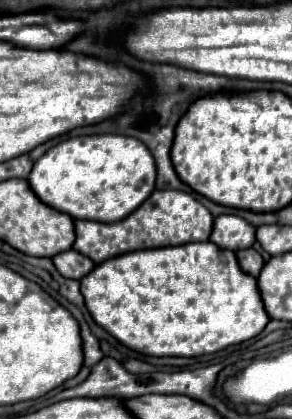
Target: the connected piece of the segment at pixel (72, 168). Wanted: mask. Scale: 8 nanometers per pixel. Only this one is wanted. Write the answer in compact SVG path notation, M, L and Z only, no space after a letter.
M82 135L66 139L50 147L32 167L28 183L36 191L42 203L54 207L56 211L68 213L72 219L90 219L90 221L120 221L128 217L152 191L156 181L156 165L148 147L126 135Z

